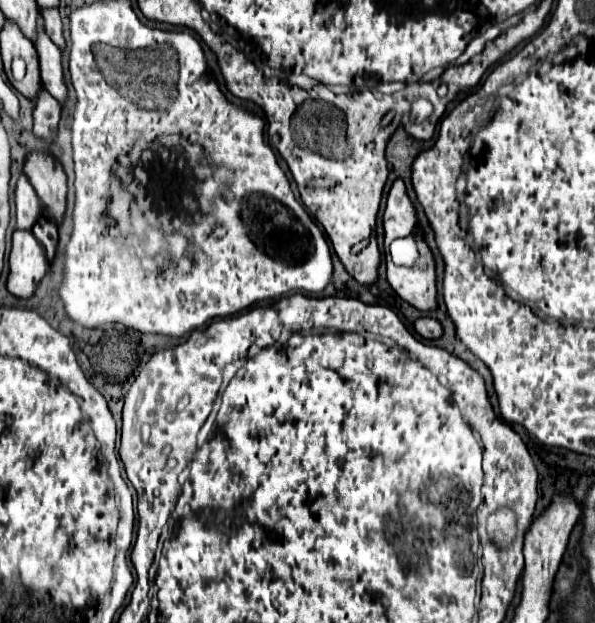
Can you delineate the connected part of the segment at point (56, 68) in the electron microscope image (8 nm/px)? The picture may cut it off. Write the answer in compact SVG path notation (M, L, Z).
M37 27L35 31L37 31L35 49L37 49L37 55L39 55L41 83L59 103L63 103L65 97L67 97L67 87L63 83L61 49L49 39L49 35L47 35L47 31L43 31L43 27Z

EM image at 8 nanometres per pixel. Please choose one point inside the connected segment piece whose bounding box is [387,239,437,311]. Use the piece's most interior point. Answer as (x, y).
(416, 284)

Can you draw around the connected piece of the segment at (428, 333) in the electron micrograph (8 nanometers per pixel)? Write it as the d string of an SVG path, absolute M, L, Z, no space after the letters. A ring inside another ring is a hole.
M419 317L419 319L415 319L415 331L425 339L437 339L443 333L441 323L435 317Z

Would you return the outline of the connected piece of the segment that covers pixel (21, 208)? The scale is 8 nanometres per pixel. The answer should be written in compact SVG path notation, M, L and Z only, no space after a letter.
M25 173L19 175L15 187L15 207L17 207L17 227L31 229L31 225L35 225L35 217L39 217L41 203Z

